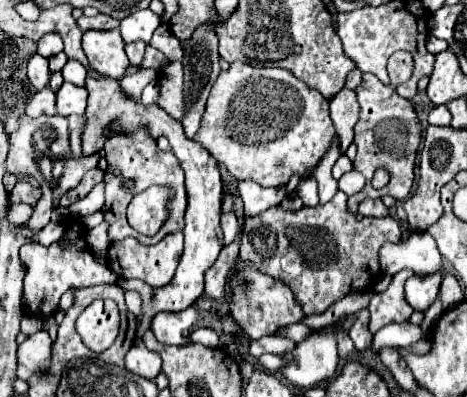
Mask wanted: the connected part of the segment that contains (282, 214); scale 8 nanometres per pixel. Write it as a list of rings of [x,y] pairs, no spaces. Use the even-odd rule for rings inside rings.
[[[337,191],[327,205],[285,211],[281,205],[269,207],[255,217],[243,217],[239,255],[255,263],[261,273],[285,281],[303,305],[305,315],[323,313],[331,303],[353,291],[365,291],[381,277],[377,251],[383,243],[401,241],[401,225],[393,217],[355,219],[347,211],[347,195]]]

